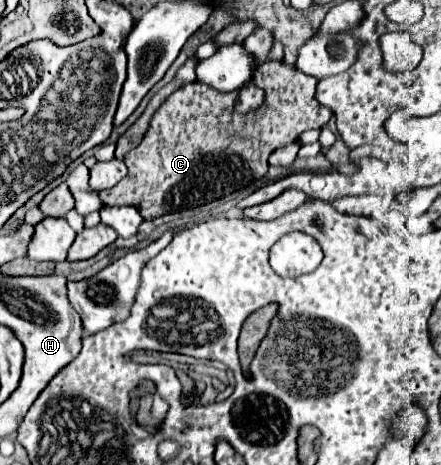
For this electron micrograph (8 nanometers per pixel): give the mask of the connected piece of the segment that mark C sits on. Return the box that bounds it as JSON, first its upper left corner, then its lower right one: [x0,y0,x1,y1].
[101,60,331,220]

